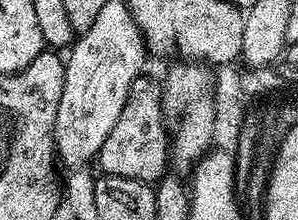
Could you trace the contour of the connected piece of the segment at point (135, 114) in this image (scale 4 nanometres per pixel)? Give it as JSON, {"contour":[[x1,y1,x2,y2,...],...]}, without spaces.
{"contour":[[142,74,131,82,131,90,123,111,107,142,103,142,100,152,95,157,101,163,100,171,106,176,131,178,143,184,152,185,166,175,165,163,171,160,171,136,167,131,167,115,162,104,162,85,153,81,149,74]]}

